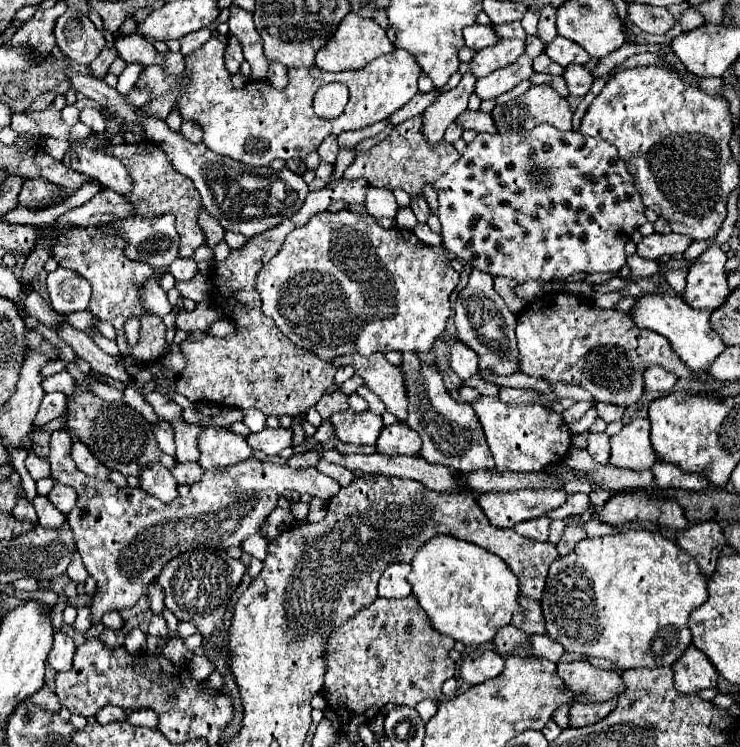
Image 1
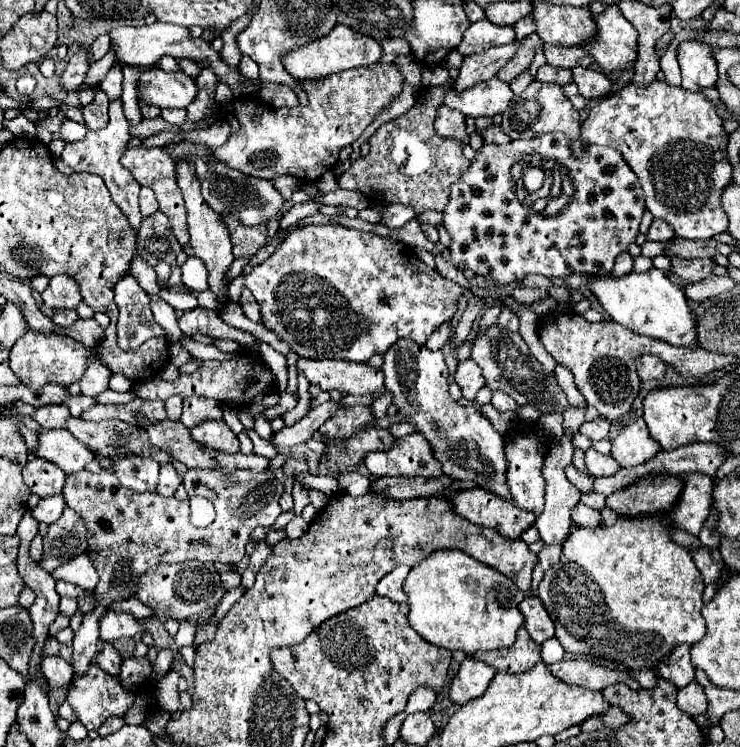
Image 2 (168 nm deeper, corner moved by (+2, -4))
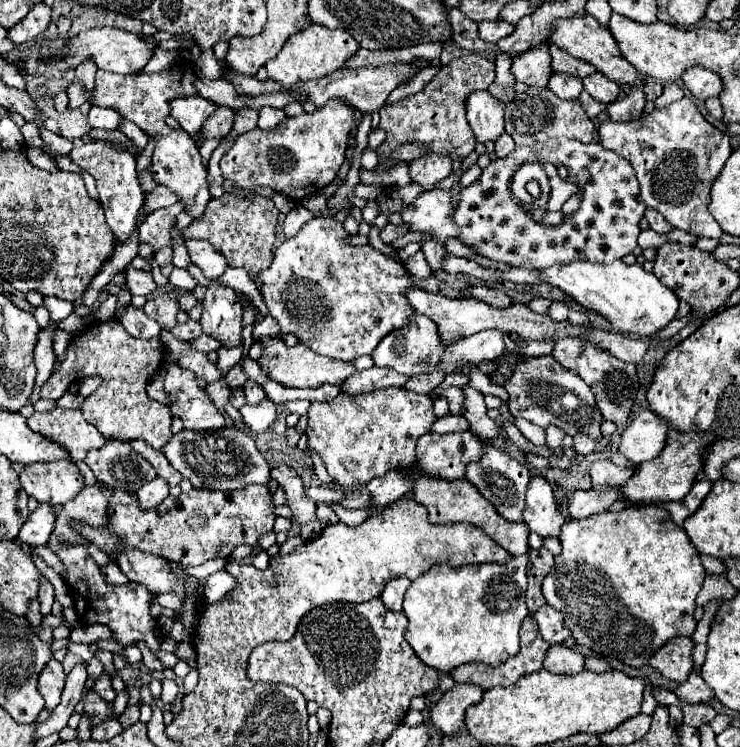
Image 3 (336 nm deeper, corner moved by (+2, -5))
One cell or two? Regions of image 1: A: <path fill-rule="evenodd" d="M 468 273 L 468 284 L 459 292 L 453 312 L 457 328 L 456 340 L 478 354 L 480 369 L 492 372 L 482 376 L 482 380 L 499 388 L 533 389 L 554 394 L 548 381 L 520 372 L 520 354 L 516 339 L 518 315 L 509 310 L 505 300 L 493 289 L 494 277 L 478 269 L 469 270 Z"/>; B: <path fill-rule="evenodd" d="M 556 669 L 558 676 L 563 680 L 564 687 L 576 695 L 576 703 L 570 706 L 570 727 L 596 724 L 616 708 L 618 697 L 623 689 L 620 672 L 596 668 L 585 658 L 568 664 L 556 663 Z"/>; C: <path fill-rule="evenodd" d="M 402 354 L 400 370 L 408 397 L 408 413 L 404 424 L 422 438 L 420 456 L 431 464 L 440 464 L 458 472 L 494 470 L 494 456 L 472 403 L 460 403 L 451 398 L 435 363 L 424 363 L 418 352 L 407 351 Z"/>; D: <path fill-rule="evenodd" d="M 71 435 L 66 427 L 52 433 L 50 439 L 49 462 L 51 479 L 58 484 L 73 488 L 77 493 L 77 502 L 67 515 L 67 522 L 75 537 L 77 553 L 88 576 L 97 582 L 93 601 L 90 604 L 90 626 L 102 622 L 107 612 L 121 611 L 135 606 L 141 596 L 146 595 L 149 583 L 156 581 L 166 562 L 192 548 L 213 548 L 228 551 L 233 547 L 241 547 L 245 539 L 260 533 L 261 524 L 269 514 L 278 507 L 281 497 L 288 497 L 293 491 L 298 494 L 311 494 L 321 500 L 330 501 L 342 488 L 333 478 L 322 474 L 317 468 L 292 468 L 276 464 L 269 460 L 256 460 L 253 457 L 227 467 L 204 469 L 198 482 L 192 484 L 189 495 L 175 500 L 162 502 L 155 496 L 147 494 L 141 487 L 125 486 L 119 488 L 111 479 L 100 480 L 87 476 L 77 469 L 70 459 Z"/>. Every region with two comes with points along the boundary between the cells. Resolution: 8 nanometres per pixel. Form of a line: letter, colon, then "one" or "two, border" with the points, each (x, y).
A: two, border (519, 371), (509, 375), (492, 374)
B: two, border (617, 697), (613, 696), (600, 701), (576, 701)
C: one
D: one

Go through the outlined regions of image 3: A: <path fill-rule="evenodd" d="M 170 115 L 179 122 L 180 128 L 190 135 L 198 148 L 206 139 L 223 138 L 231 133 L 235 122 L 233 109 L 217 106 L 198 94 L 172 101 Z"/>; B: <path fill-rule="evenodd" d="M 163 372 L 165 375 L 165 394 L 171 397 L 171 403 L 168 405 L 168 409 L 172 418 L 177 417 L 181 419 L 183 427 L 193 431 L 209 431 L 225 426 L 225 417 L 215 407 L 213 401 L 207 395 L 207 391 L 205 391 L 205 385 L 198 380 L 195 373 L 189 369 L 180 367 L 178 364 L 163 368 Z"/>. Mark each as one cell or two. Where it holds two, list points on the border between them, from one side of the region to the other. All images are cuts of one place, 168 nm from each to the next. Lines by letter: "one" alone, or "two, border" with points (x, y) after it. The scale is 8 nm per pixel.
A: two, border (217, 106), (203, 124), (201, 133), (204, 139)
B: one

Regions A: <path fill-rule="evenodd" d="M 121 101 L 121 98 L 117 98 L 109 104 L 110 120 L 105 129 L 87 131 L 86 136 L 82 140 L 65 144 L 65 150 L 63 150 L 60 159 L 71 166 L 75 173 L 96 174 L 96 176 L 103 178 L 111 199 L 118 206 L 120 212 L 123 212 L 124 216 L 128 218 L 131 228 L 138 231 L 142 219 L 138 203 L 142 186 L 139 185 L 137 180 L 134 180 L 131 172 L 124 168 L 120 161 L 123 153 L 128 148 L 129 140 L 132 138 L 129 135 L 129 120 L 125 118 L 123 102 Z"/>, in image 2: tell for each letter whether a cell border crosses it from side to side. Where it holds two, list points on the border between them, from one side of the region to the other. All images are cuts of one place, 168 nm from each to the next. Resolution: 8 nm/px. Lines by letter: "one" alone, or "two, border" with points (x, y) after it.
A: one

